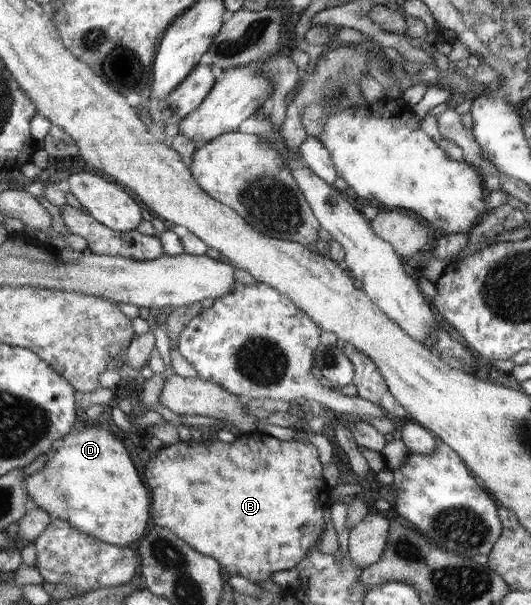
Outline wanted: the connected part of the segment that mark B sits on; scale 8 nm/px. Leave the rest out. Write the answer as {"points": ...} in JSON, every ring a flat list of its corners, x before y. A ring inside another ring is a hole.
{"points":[[251,434,238,435,237,439,231,443,222,442,219,440,210,441,204,440,202,443,194,442,188,444,185,442,178,442,169,446,164,445,156,451,152,451,144,471,146,483,150,485,153,496,153,520,152,525,159,525,166,529,173,530,182,541,188,541,198,553,206,554,208,557,217,558,222,566,225,566,226,571,231,575,240,575,251,581,258,583,259,581,266,581,271,579,270,575,276,571,286,571,286,569,294,569,296,565,300,564,305,559,308,549,316,543,318,535,324,531,326,525,326,507,331,496,331,488,326,485,326,481,322,479,322,463,318,459,318,449,314,447,309,441,296,443,296,439,289,441,280,441,276,437,264,437,264,439,254,439]]}

